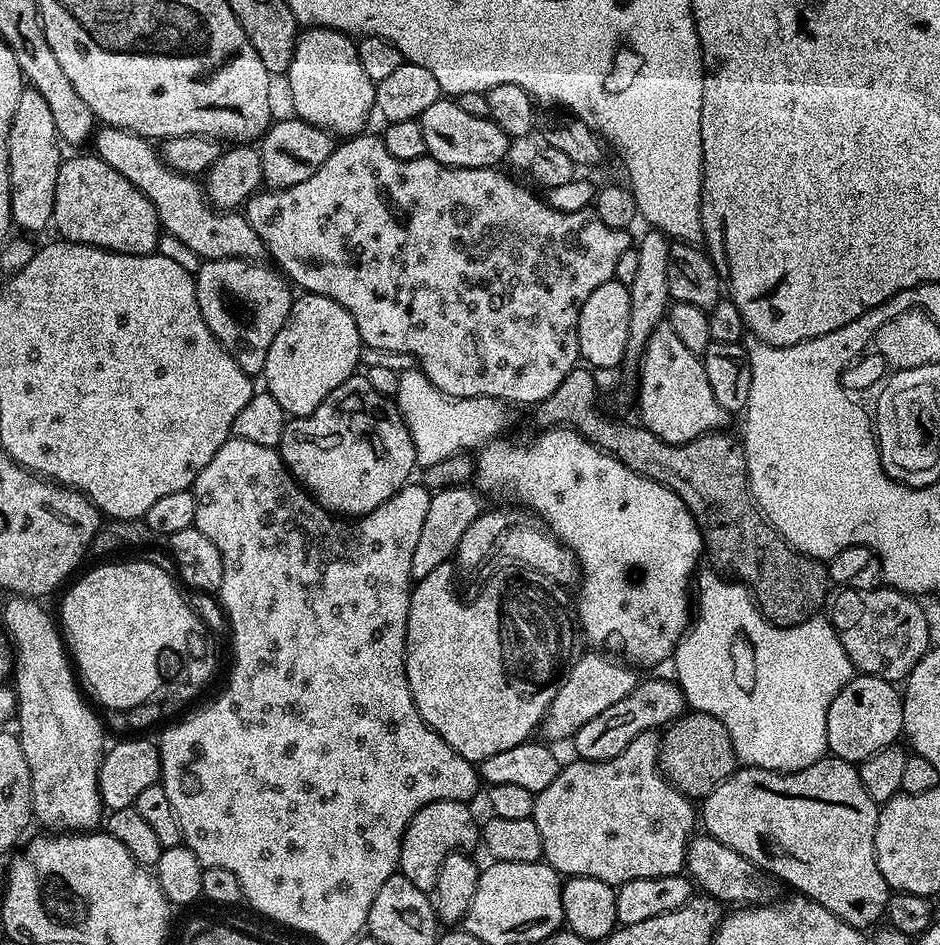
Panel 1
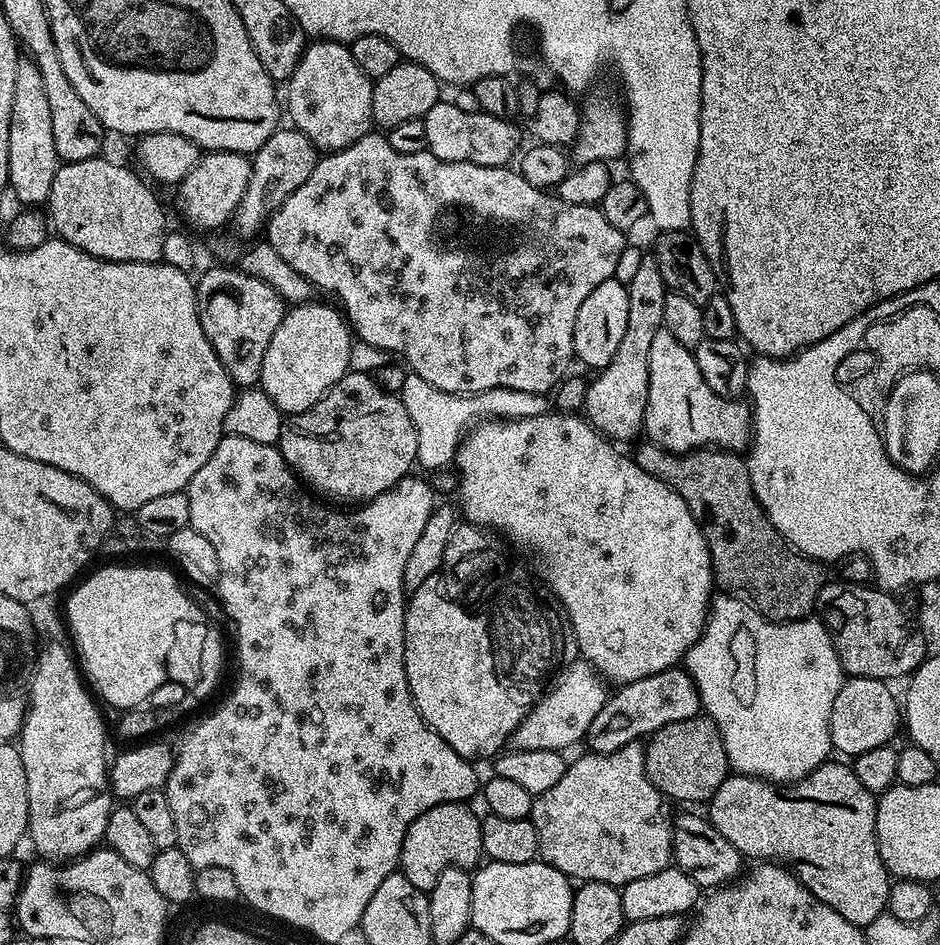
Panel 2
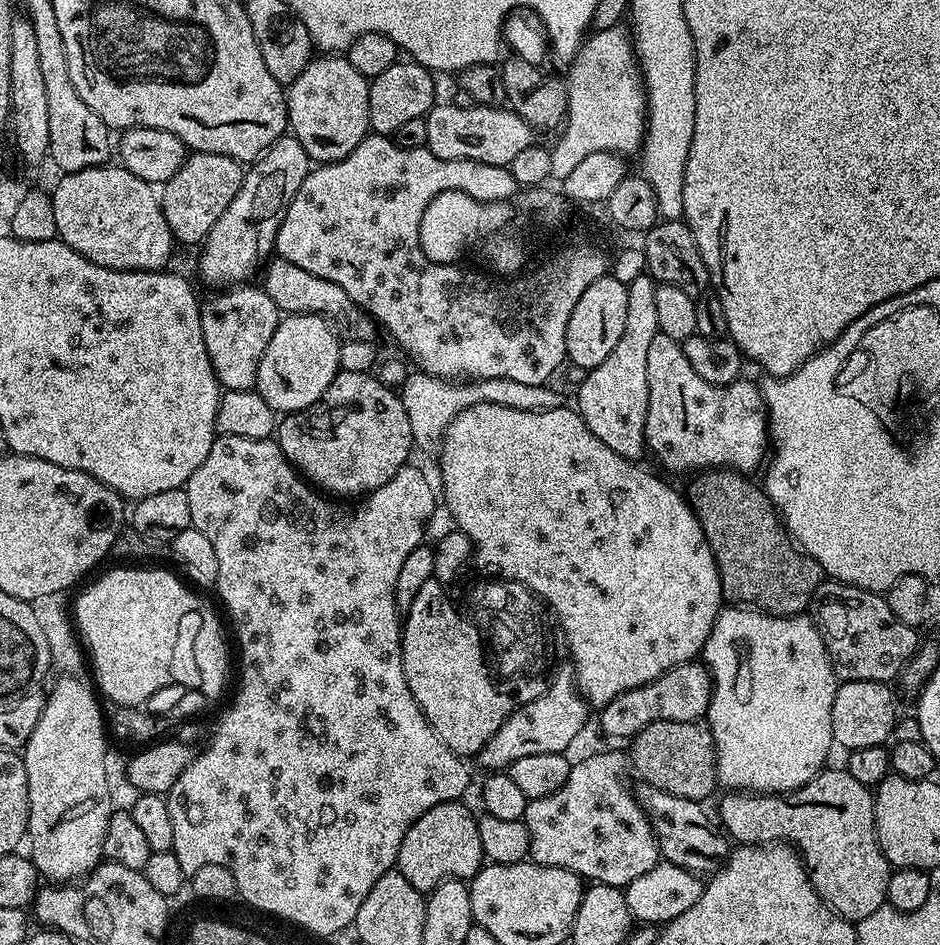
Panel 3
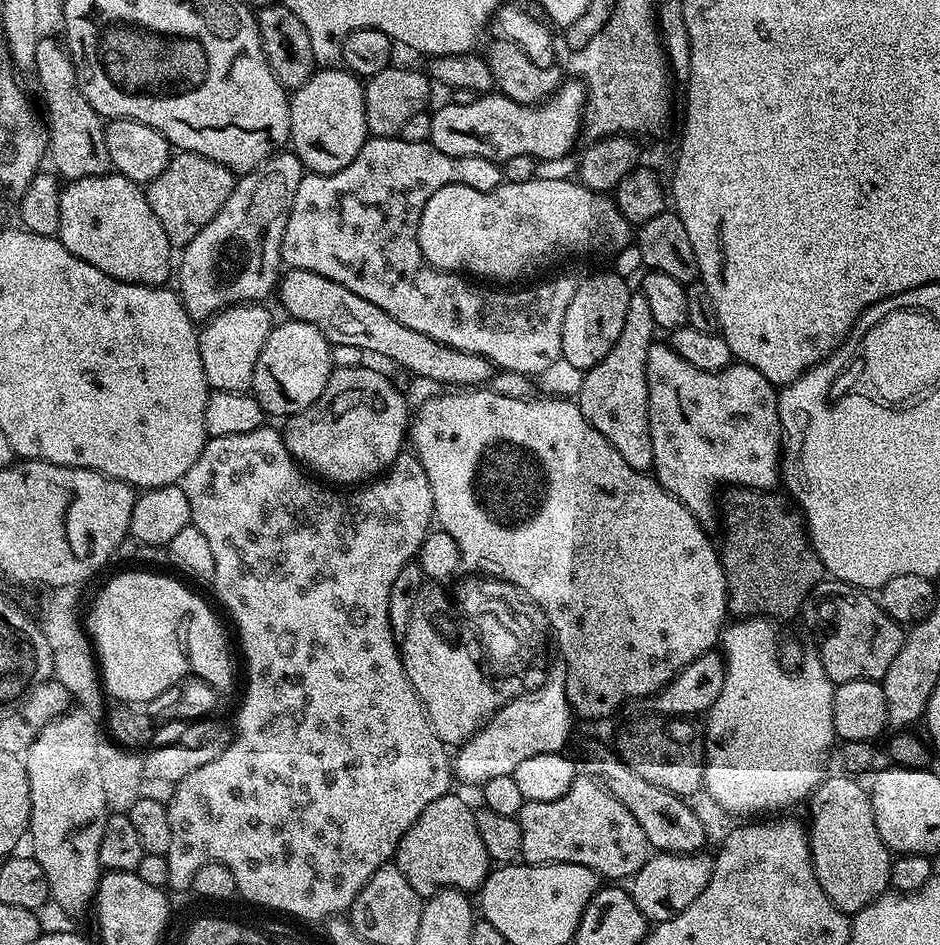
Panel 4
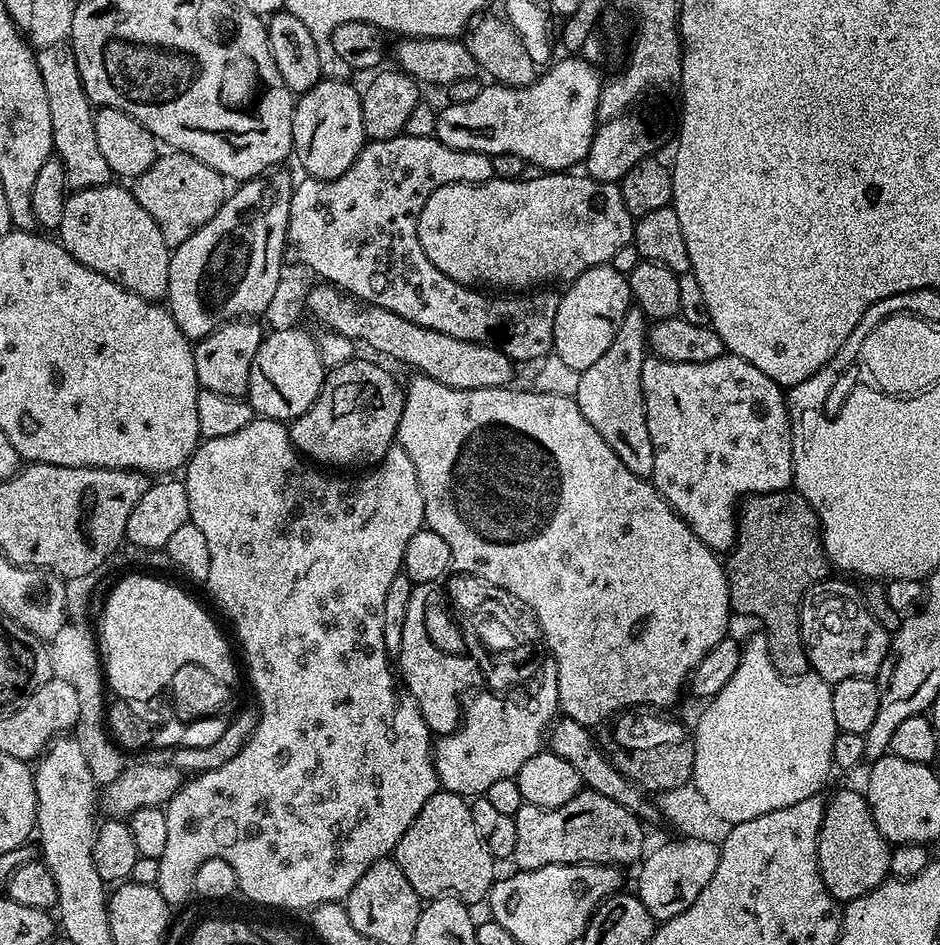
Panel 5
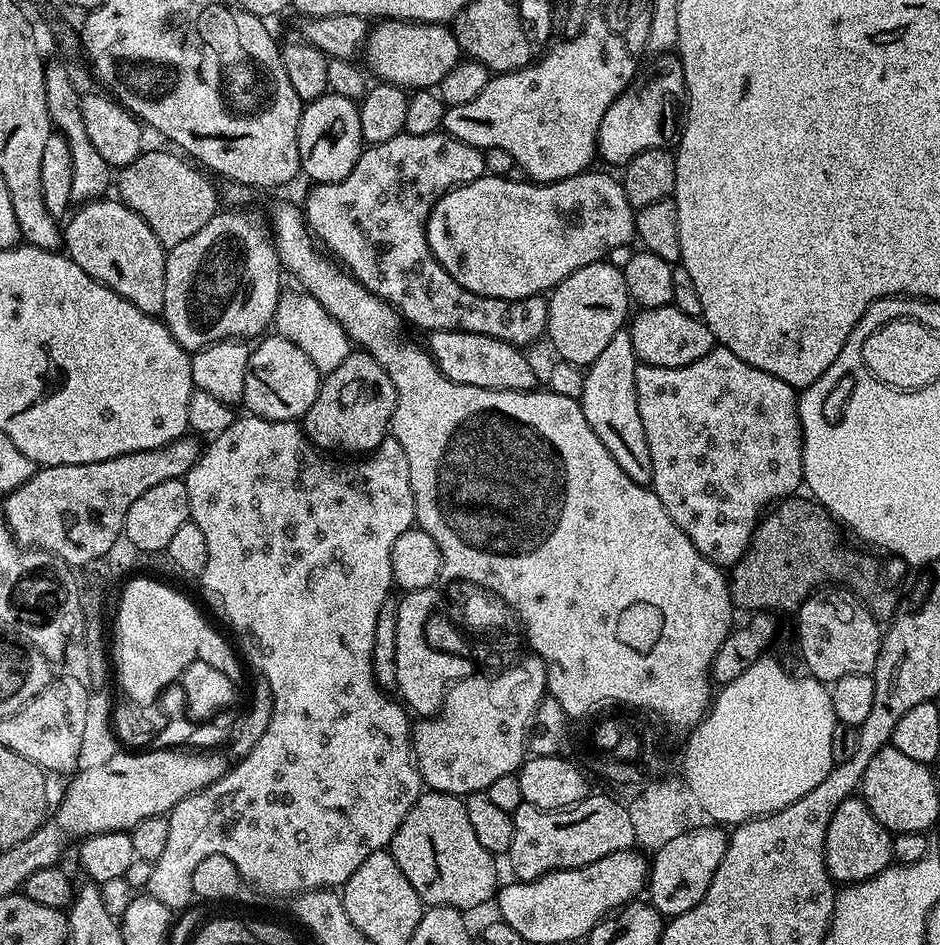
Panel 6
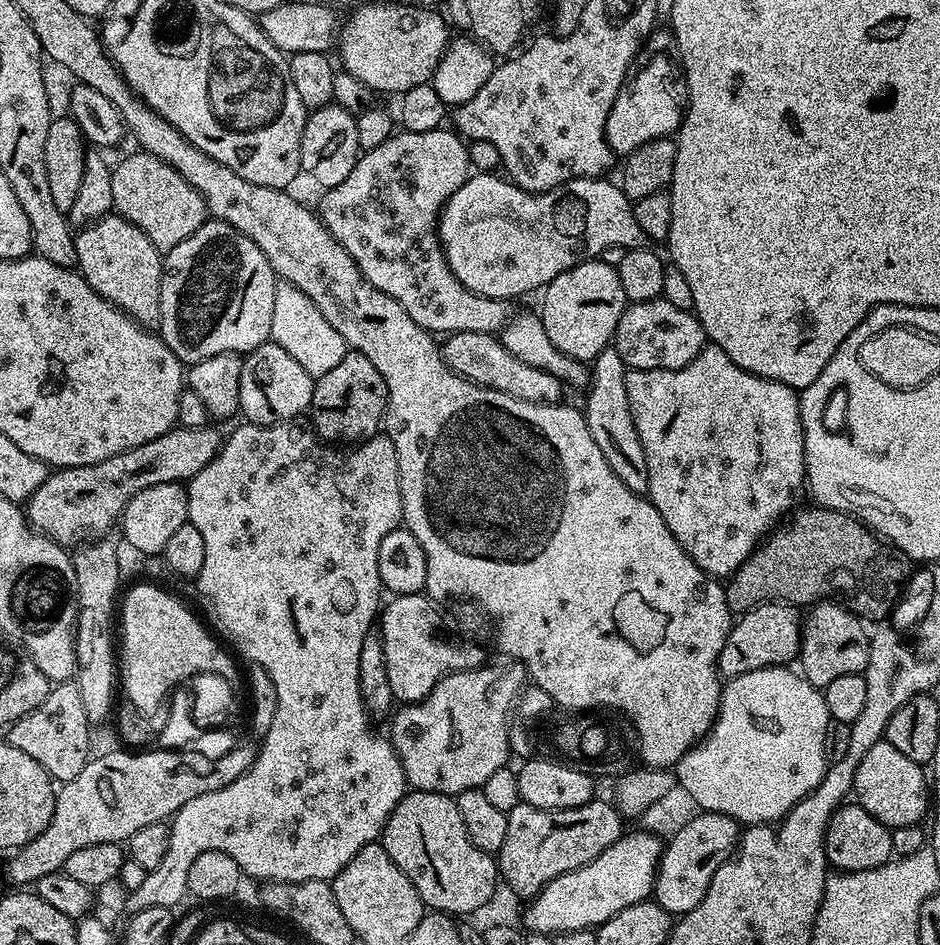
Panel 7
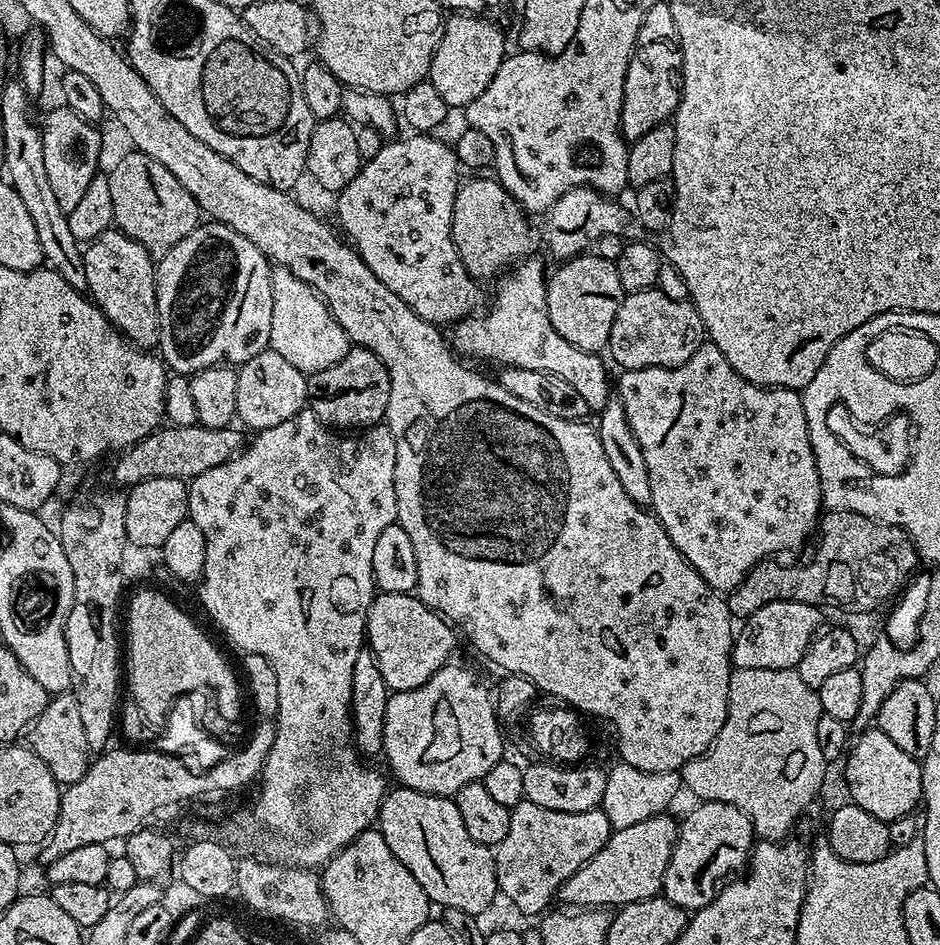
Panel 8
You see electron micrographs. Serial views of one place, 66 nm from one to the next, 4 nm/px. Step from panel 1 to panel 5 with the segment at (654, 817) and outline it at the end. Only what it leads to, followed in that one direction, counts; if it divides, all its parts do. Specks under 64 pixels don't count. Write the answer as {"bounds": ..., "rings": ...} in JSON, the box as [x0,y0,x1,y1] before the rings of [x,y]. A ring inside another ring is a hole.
{"bounds":[511,790,645,872],"rings":[[[581,790],[577,796],[570,798],[557,808],[539,808],[533,804],[523,804],[516,812],[516,829],[514,830],[514,854],[511,863],[521,872],[533,872],[542,866],[555,864],[611,864],[613,866],[635,865],[643,857],[643,838],[645,825],[639,816],[634,815],[626,806],[606,798],[597,792]]]}

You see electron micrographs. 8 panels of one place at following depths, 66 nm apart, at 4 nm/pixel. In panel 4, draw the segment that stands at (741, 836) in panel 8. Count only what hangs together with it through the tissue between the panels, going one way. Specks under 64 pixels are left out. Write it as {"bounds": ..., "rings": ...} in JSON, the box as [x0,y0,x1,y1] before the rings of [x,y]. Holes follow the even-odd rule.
{"bounds":[630,852,713,922],"rings":[[[656,852],[649,855],[642,870],[638,870],[630,880],[630,891],[638,910],[642,910],[649,922],[674,918],[674,914],[686,910],[686,906],[690,906],[690,902],[706,890],[712,873],[712,861],[713,857],[708,854],[683,856],[673,852]]]}

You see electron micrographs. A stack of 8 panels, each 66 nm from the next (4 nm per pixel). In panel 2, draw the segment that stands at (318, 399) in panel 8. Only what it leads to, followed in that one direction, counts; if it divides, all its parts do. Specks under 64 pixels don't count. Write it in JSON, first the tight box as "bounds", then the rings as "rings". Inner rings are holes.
{"bounds":[278,370,418,502],"rings":[[[349,370],[313,408],[285,419],[278,447],[289,468],[313,493],[325,492],[340,500],[367,502],[390,490],[390,486],[413,471],[418,434],[414,434],[414,422],[410,422],[410,414],[406,414],[406,406],[399,395],[381,387],[369,373]]]}

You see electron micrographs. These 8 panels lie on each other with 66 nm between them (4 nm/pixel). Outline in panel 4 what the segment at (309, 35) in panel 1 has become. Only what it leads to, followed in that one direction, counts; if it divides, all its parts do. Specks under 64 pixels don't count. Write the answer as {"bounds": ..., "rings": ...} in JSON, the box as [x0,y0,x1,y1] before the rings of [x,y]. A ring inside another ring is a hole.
{"bounds":[288,66,370,176],"rings":[[[343,66],[323,68],[313,72],[301,88],[291,93],[288,101],[291,151],[309,173],[317,176],[329,176],[350,166],[370,136],[361,77]]]}

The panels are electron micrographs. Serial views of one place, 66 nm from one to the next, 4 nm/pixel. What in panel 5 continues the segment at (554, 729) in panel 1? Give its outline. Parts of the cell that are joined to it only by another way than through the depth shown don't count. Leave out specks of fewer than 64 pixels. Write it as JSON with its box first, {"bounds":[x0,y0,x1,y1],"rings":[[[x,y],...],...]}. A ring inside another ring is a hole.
{"bounds":[434,663,560,798],"rings":[[[541,663],[538,675],[527,688],[528,692],[520,692],[517,696],[497,694],[492,690],[477,691],[471,697],[473,700],[463,705],[460,727],[448,736],[439,737],[434,744],[436,777],[443,791],[465,798],[487,794],[494,782],[516,777],[522,766],[542,751],[546,733],[560,712],[555,664]]]}

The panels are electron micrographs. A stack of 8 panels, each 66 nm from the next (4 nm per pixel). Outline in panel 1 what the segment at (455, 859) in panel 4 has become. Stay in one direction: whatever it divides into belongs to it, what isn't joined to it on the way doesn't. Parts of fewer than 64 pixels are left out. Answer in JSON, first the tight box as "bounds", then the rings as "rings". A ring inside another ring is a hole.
{"bounds":[399,800,478,893],"rings":[[[435,800],[418,814],[406,826],[404,837],[400,843],[399,875],[410,878],[418,890],[431,893],[436,887],[438,870],[442,862],[451,852],[472,850],[478,844],[478,820],[472,817],[472,812],[463,800]]]}

